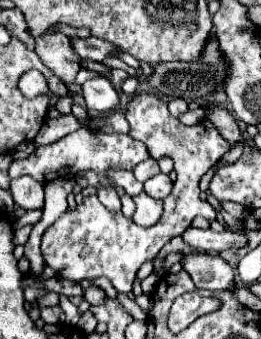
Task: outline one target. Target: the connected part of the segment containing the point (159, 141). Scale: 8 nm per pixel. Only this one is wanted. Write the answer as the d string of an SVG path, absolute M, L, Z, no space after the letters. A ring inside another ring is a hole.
M155 92L137 94L125 114L127 122L131 124L131 136L147 144L153 158L171 156L177 170L177 180L171 196L167 196L165 212L159 224L151 228L137 226L133 220L125 218L121 212L107 210L97 196L83 198L73 210L67 210L61 218L57 218L41 236L41 254L49 268L55 270L59 278L81 282L93 278L109 278L117 292L127 294L131 292L135 272L149 260L157 256L157 252L175 236L179 236L185 228L191 226L195 216L203 216L211 221L216 219L217 212L210 205L201 200L199 180L201 176L231 148L231 144L215 130L209 120L201 120L195 126L183 126L177 118L173 118L167 110L167 100Z

